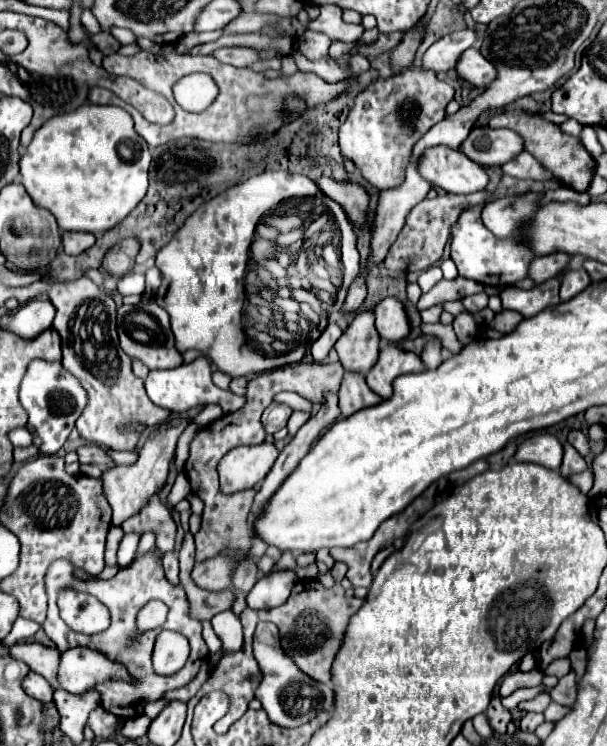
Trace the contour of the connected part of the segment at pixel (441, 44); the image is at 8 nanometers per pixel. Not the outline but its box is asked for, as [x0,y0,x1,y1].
[422,30,476,72]

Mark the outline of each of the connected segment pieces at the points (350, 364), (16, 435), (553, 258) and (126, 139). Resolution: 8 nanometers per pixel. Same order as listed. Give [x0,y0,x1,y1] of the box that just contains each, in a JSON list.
[[336,308,380,372],[10,428,32,448],[528,252,570,284],[20,104,150,232]]

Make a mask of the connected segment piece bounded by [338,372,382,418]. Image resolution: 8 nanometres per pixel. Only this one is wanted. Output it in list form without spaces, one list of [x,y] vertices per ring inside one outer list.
[[[352,372],[344,374],[340,390],[338,390],[338,398],[340,398],[340,410],[344,418],[352,416],[354,412],[362,408],[370,408],[382,402],[382,398],[368,388],[364,376],[352,374]]]

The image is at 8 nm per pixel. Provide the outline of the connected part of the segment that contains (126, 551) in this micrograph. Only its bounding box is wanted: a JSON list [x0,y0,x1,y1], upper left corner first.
[118,534,138,568]

